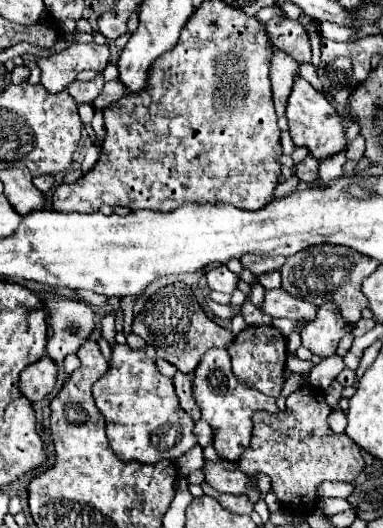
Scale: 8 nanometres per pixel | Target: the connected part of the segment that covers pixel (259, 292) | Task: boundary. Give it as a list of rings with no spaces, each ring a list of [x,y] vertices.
[[[256,277],[254,283],[250,285],[250,295],[248,295],[248,299],[250,299],[256,307],[260,307],[260,301],[264,299],[264,293],[266,293],[266,289],[264,289],[264,285],[260,285],[260,281],[258,281],[258,277]]]

